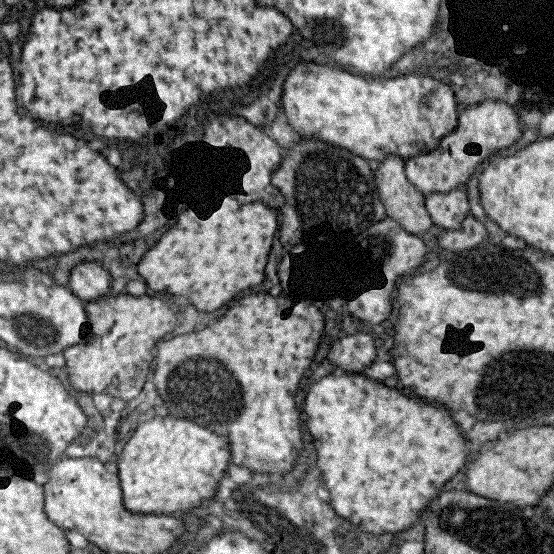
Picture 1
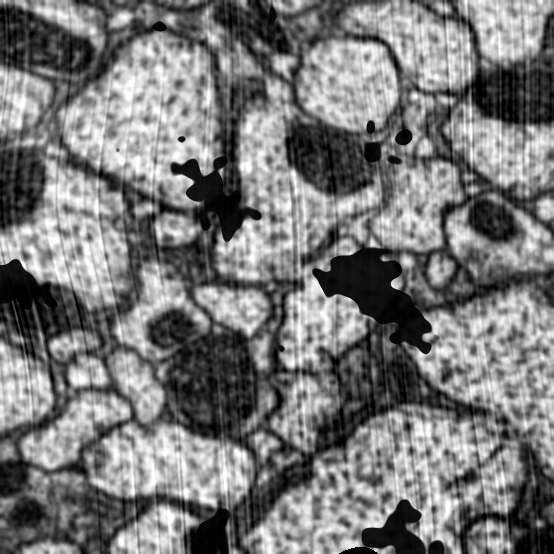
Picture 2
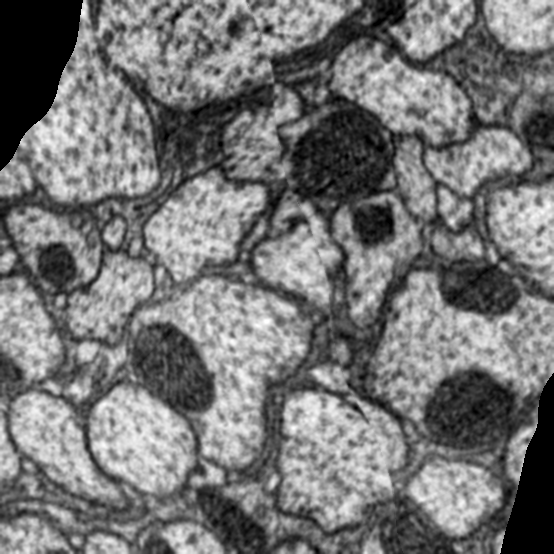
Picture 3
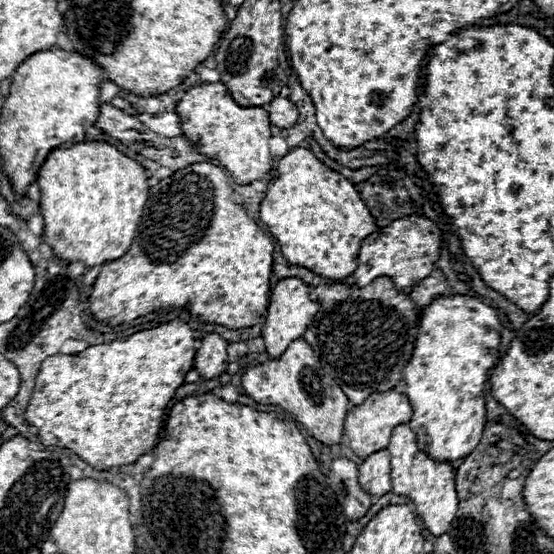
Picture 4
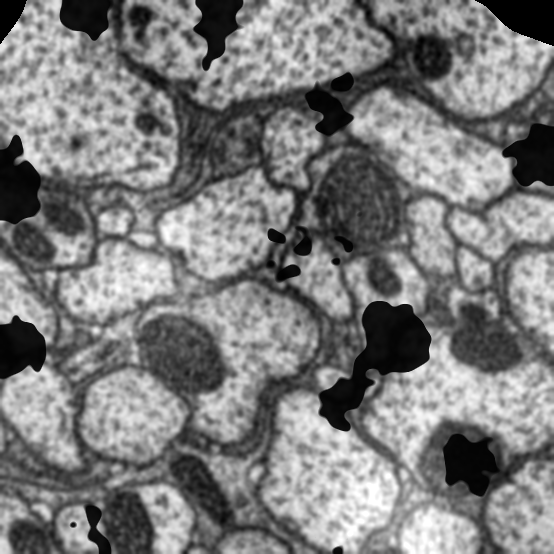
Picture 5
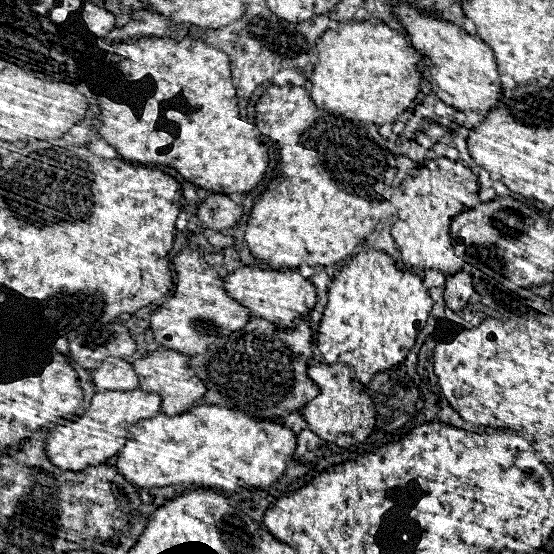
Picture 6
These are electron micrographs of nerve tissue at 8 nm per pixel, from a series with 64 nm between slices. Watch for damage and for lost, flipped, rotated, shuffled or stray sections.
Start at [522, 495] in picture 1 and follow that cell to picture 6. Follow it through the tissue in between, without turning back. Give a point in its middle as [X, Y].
[26, 108]

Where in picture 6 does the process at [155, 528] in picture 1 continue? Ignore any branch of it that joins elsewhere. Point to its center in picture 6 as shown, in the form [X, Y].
[461, 69]

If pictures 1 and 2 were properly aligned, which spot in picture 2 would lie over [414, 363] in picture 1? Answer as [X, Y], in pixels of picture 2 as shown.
[102, 211]

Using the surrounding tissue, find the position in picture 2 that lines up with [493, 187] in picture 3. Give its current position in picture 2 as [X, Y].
[58, 413]

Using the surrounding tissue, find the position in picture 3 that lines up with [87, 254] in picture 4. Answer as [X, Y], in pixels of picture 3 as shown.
[181, 461]

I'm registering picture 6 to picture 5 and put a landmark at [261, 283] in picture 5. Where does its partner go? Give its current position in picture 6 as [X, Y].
[321, 264]

